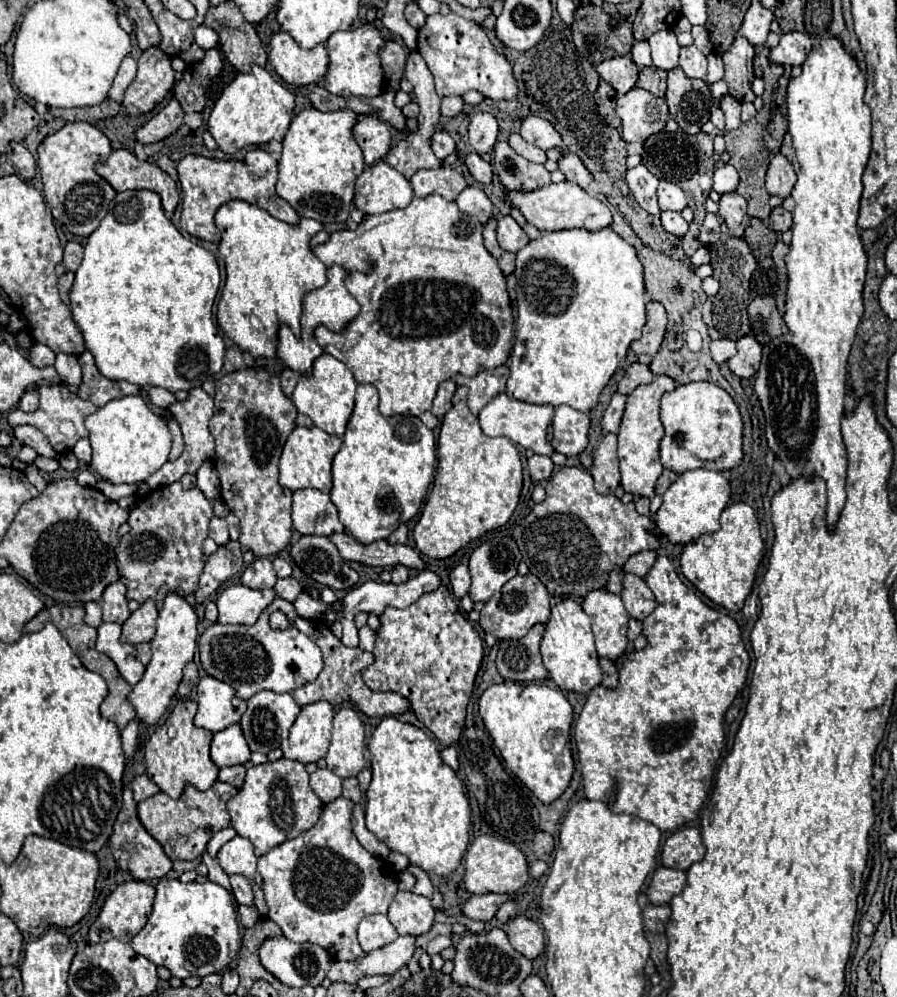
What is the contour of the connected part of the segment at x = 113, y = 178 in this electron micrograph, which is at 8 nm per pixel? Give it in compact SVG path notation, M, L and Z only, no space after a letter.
M113 150L105 164L95 166L97 174L105 178L117 192L121 190L153 190L163 200L163 210L173 214L179 204L179 192L173 178L157 164L139 162L129 150Z

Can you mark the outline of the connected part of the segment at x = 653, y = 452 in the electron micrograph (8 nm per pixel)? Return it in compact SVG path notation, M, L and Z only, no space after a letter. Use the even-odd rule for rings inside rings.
M655 376L651 384L637 386L627 396L627 408L621 420L619 430L619 464L621 464L621 486L625 492L631 492L635 496L647 496L653 498L653 486L657 478L663 472L663 466L659 462L659 442L663 438L663 424L659 418L659 400L663 392L673 390L677 384L669 376Z

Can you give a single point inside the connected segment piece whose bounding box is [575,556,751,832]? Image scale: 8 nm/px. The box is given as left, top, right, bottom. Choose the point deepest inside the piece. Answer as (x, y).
(667, 711)

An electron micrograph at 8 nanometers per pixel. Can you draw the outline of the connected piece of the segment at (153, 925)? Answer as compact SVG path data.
M163 878L155 890L157 894L147 924L131 940L137 954L145 956L155 966L165 966L181 980L221 972L237 958L241 948L241 928L231 894L223 886L209 880L203 884L183 884L179 880Z

